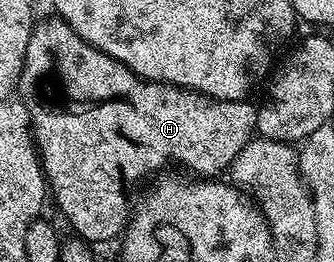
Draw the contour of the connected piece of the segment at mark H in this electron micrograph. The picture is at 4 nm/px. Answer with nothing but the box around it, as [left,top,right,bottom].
[18,17,258,245]

